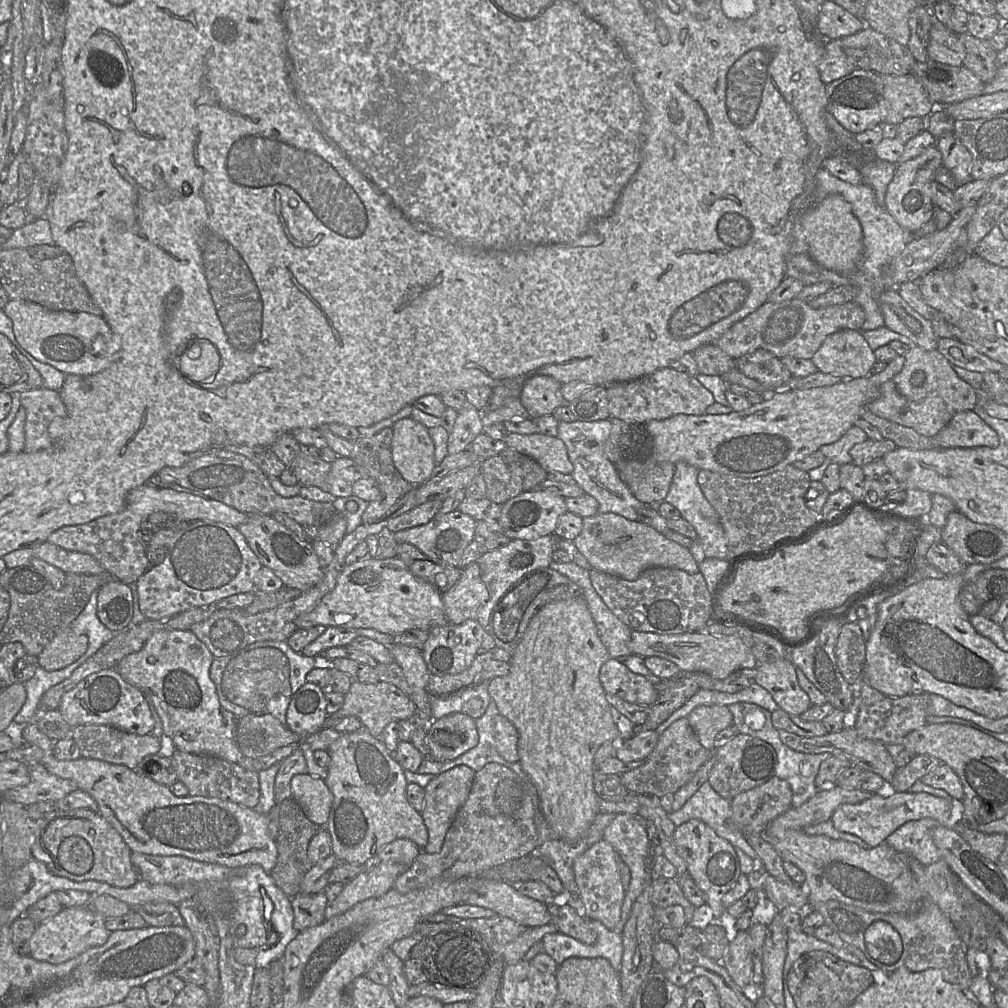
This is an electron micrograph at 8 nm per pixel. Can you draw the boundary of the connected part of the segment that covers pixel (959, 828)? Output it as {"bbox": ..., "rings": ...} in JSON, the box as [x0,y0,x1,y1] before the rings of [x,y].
{"bbox":[954,822,1007,863],"rings":[[[958,822],[954,828],[965,841],[983,857],[996,863],[1004,850],[1007,835],[1001,833],[987,834],[971,829]]]}

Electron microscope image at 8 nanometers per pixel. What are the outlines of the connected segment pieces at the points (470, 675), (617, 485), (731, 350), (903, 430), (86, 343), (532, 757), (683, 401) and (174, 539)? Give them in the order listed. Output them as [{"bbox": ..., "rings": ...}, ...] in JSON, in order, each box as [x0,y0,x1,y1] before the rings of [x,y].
[{"bbox":[426,650,493,696],"rings":[[[493,650],[478,653],[471,665],[461,673],[438,676],[430,673],[426,690],[431,696],[447,695],[473,684],[483,667],[493,659]]]},{"bbox":[557,419,647,521],"rings":[[[609,419],[598,421],[562,422],[558,424],[557,437],[561,439],[566,448],[569,460],[574,466],[571,475],[576,483],[598,501],[598,513],[616,513],[628,520],[638,521],[639,510],[647,506],[639,501],[624,483],[613,464],[604,454],[604,443],[611,431]]]},{"bbox":[711,297,865,360],"rings":[[[797,297],[782,302],[767,301],[711,344],[735,360],[758,349],[767,350],[779,359],[786,356],[812,359],[828,336],[845,329],[861,331],[864,321],[865,312],[854,301],[819,309],[812,308],[808,302]]]},{"bbox":[861,408,934,450],"rings":[[[867,408],[861,410],[861,418],[874,425],[883,438],[892,440],[896,447],[911,450],[931,450],[934,448],[930,438],[918,434],[912,428],[881,418]]]},{"bbox":[3,299,121,377],"rings":[[[10,299],[3,310],[12,321],[14,335],[21,347],[38,361],[50,364],[65,375],[89,377],[102,372],[111,366],[115,354],[121,348],[119,336],[113,333],[109,324],[101,316],[81,311],[50,310],[20,299]]]},{"bbox":[487,596,620,839],"rings":[[[579,596],[562,601],[553,601],[541,607],[530,620],[522,640],[518,644],[514,653],[511,655],[511,659],[509,661],[509,673],[502,677],[492,678],[487,682],[489,695],[496,703],[499,713],[511,721],[518,732],[519,763],[525,774],[529,776],[530,782],[536,789],[539,809],[552,832],[561,839],[579,839],[584,833],[586,833],[595,820],[595,817],[599,813],[599,796],[596,794],[593,784],[593,773],[596,768],[594,755],[603,743],[610,741],[618,742],[620,739],[619,730],[617,729],[611,714],[611,705],[606,699],[606,692],[599,678],[600,669],[609,658],[610,655],[608,650],[599,637],[596,624],[588,609],[585,599],[582,596]]]},{"bbox":[607,367,715,424],"rings":[[[672,367],[626,382],[616,382],[607,387],[609,411],[612,418],[628,424],[642,424],[650,420],[665,420],[674,415],[705,415],[708,406],[715,402],[713,394],[695,376],[679,372]]]},{"bbox":[136,520,263,620],"rings":[[[212,520],[180,521],[157,530],[149,541],[146,538],[146,549],[150,568],[137,579],[136,586],[139,608],[147,619],[161,620],[195,607],[214,605],[238,593],[260,591],[259,571],[263,565],[237,527]]]}]

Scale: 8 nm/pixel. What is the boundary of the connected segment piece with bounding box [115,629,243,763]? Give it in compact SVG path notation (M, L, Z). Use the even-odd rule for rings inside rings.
M166 629L154 632L141 650L125 656L115 668L124 680L142 692L145 699L150 697L161 719L163 732L175 749L238 763L243 755L235 740L236 717L221 705L216 686L210 678L213 658L208 647L192 631Z

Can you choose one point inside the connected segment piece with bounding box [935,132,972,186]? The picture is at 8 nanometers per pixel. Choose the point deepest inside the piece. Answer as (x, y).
(956, 158)

